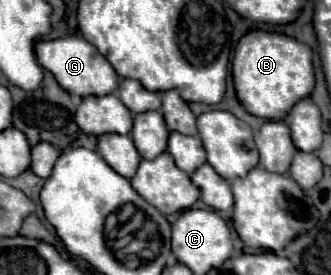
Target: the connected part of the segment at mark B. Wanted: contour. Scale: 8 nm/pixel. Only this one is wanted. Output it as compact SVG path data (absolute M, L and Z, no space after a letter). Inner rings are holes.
M260 29L250 31L236 45L232 59L232 79L236 95L248 113L262 119L280 121L296 101L308 97L314 89L312 51L308 45L286 35Z

